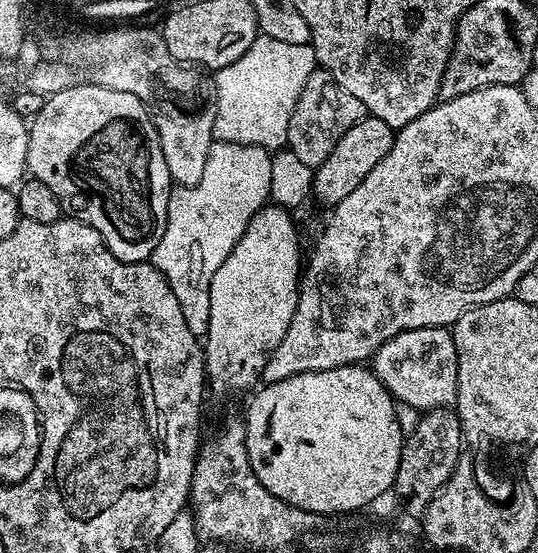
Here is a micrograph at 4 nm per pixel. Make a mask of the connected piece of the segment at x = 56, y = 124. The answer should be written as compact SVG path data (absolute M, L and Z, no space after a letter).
M74 84L63 88L63 92L48 95L41 111L28 123L28 173L55 192L68 217L78 218L95 228L116 258L124 262L144 262L152 259L163 236L171 189L157 129L139 96L106 86L84 85Z

